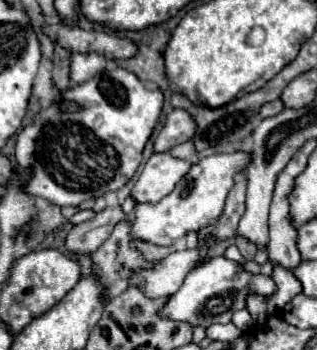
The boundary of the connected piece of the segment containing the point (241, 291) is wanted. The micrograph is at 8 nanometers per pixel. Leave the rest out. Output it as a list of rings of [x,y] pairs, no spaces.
[[[217,257],[189,271],[181,289],[175,295],[171,295],[169,301],[159,309],[159,317],[171,319],[171,321],[183,321],[191,327],[197,327],[197,325],[209,327],[213,323],[229,323],[231,313],[245,307],[245,295],[249,291],[269,297],[275,291],[275,283],[269,275],[251,275],[243,271],[237,261]]]

